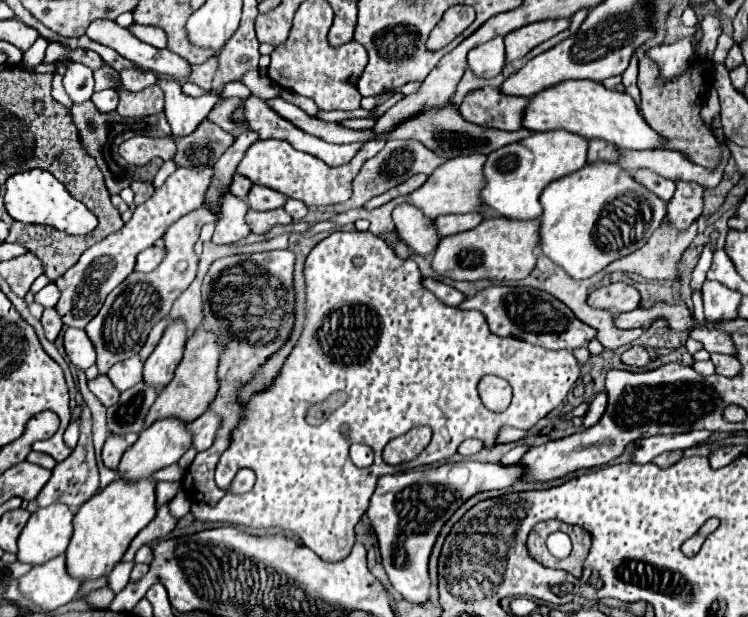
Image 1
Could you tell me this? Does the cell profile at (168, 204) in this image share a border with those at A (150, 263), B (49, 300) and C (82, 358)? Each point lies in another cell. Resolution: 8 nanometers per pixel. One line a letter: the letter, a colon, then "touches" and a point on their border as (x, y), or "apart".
A: touches (138, 253)
B: touches (59, 291)
C: touches (76, 327)

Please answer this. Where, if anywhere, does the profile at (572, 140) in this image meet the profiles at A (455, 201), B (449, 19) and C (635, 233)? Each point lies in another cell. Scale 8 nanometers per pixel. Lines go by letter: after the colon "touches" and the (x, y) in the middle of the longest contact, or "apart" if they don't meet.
A: touches (485, 180)
B: apart
C: touches (552, 181)

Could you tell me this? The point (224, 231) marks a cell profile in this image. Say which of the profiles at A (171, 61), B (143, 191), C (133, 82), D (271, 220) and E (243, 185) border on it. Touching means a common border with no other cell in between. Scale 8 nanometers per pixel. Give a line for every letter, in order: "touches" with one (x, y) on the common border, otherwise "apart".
A: apart
B: apart
C: apart
D: touches (245, 221)
E: touches (236, 195)

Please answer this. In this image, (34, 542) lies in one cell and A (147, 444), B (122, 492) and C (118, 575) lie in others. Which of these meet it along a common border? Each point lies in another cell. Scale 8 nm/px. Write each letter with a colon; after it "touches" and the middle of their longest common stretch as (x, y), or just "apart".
A: apart
B: touches (72, 534)
C: apart

